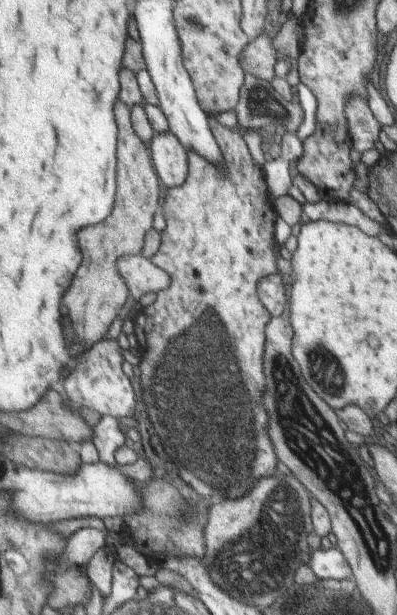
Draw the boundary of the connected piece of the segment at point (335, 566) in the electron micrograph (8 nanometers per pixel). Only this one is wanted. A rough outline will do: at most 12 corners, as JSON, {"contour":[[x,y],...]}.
{"contour":[[336,549],[312,551],[308,563],[322,580],[351,578]]}

